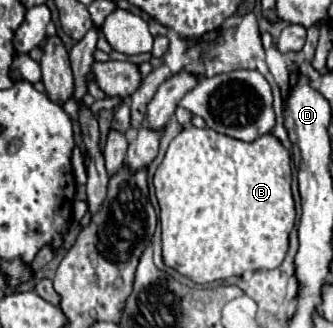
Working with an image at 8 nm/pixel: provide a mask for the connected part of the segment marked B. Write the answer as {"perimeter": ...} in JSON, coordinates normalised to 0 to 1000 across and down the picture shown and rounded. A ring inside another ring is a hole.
{"perimeter":[[[550,387],[550,399],[508,436],[495,485],[459,540],[483,637],[489,802],[604,869],[724,838],[742,820],[838,814],[868,759],[868,710],[886,686],[874,540],[874,473],[820,412],[790,412],[754,436],[730,436],[628,387]]]}

